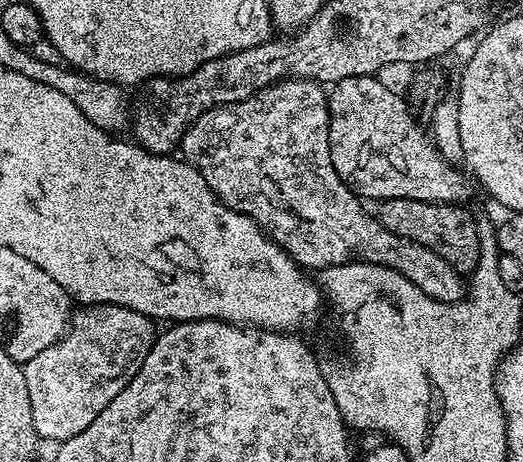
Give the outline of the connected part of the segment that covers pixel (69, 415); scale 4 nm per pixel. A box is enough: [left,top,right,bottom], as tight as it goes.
[23,305,158,443]

